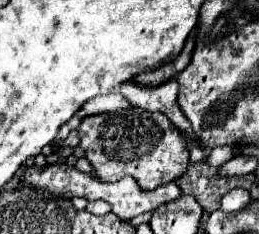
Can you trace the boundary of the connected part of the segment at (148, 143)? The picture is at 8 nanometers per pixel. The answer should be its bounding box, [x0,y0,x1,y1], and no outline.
[79,110,189,190]

